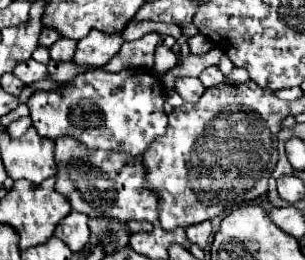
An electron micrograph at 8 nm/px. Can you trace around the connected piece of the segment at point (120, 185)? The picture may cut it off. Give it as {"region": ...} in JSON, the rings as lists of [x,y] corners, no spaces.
{"region":[[[60,136],[56,140],[56,190],[66,196],[72,204],[72,210],[84,212],[90,218],[108,218],[108,220],[148,220],[153,225],[159,224],[156,210],[156,196],[144,182],[142,162],[124,160],[114,152],[114,160],[106,160],[102,156],[86,150],[82,142],[70,136]]]}

